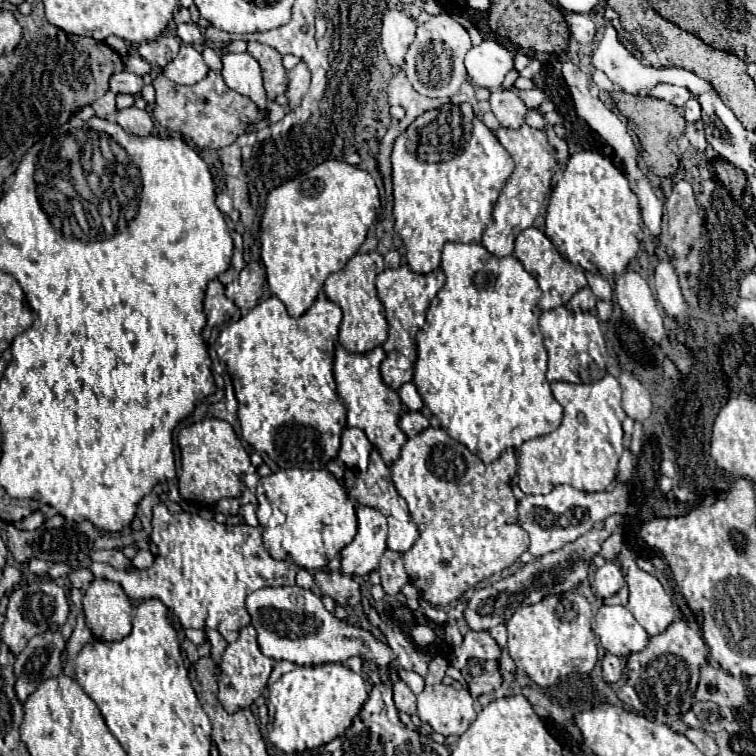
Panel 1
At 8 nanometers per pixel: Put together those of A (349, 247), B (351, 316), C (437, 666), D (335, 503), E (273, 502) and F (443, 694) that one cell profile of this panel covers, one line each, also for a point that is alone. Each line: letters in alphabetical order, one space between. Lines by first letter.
A
B
C
D E
F

